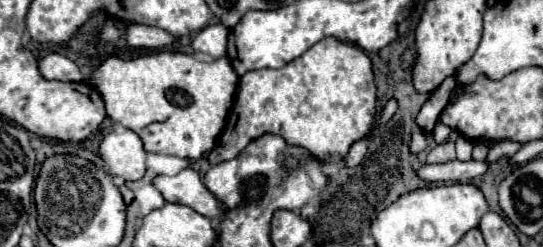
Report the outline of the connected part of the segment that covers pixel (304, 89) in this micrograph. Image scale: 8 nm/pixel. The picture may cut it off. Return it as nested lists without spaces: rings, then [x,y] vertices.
[[[325,37],[319,43],[315,43],[309,51],[305,51],[301,57],[297,57],[293,63],[281,67],[281,69],[255,69],[247,71],[239,79],[239,89],[235,97],[235,105],[227,117],[225,131],[219,137],[219,143],[213,147],[213,151],[207,155],[211,165],[217,165],[221,161],[233,159],[247,147],[249,141],[257,139],[263,133],[275,133],[281,135],[289,145],[299,145],[311,151],[317,159],[325,163],[335,163],[345,159],[349,147],[367,137],[375,111],[377,111],[377,87],[375,87],[375,75],[373,75],[373,63],[367,57],[363,49],[357,45],[339,41],[335,37]]]

